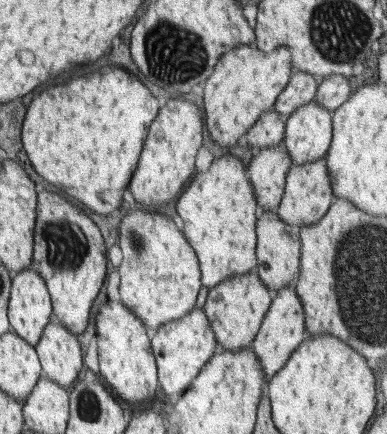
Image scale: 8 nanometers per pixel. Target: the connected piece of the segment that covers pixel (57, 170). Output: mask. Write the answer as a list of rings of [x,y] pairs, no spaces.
[[[106,65],[94,75],[72,77],[60,85],[44,89],[38,97],[34,97],[24,117],[22,141],[34,169],[48,183],[76,197],[96,213],[112,213],[120,207],[122,193],[134,175],[150,124],[158,115],[156,97],[136,75],[124,71],[122,67]]]

